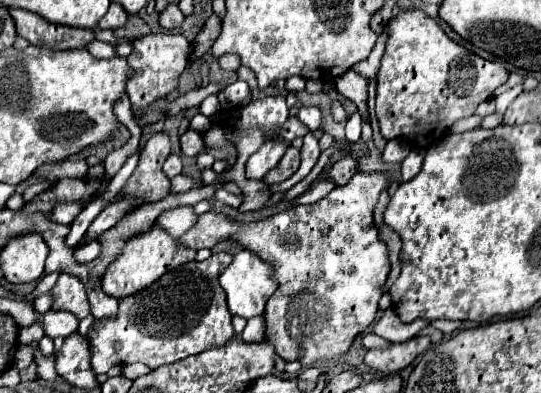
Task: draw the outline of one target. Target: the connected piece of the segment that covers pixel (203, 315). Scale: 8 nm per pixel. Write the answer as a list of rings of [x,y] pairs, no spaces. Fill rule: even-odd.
[[[162,277],[148,285],[146,289],[128,295],[120,301],[116,317],[94,321],[88,339],[92,353],[92,373],[94,377],[108,373],[112,365],[132,365],[144,363],[150,369],[158,369],[160,365],[180,361],[190,355],[198,355],[212,347],[222,347],[234,337],[232,313],[226,307],[226,293],[218,281],[162,281]]]

